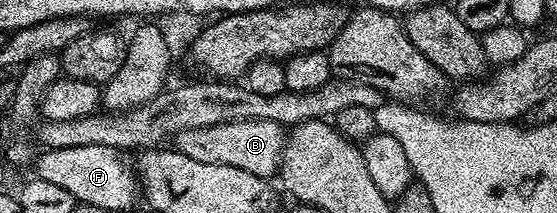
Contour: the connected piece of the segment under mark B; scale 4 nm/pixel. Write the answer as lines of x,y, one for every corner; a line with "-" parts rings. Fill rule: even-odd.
251,119
210,125
206,129
186,129
175,135
174,147
186,153
186,157
194,157
194,161
206,161
209,165
234,165
234,169
246,169
246,173
254,173
254,177
271,180
277,174
285,138
286,131
281,124

